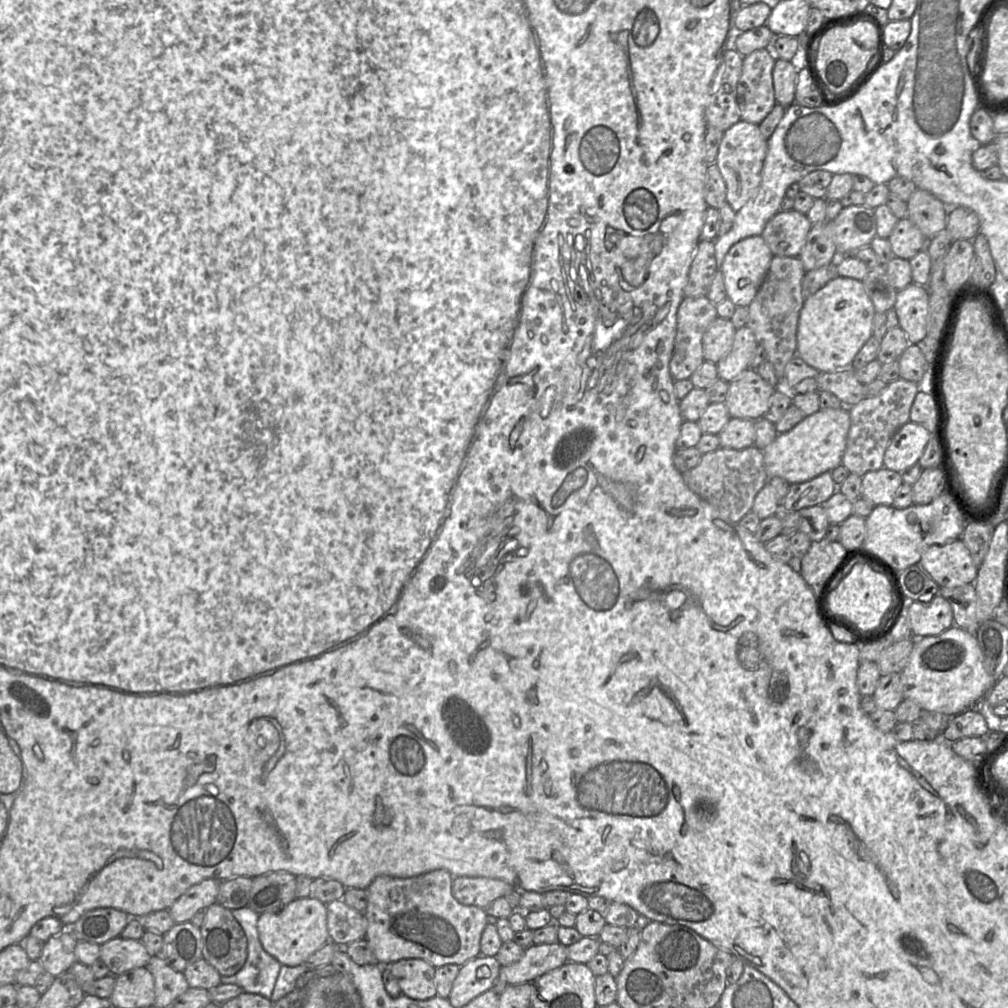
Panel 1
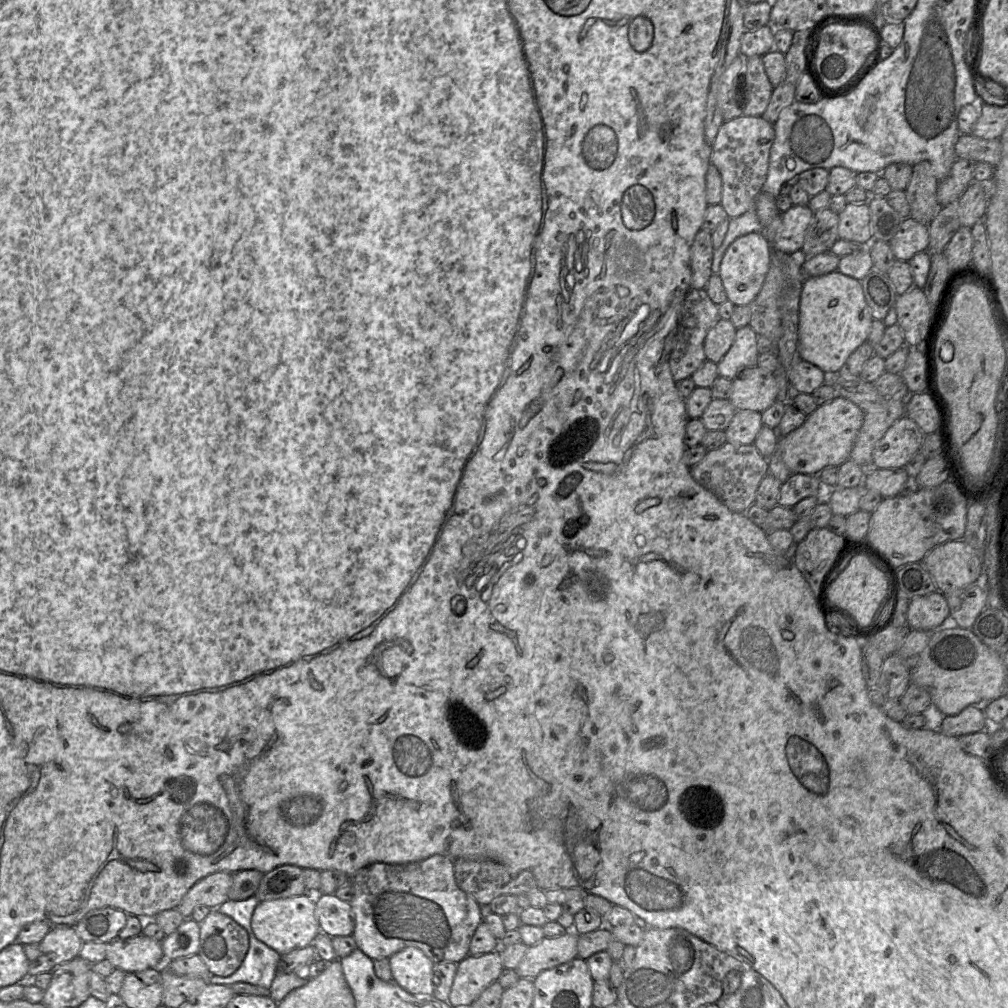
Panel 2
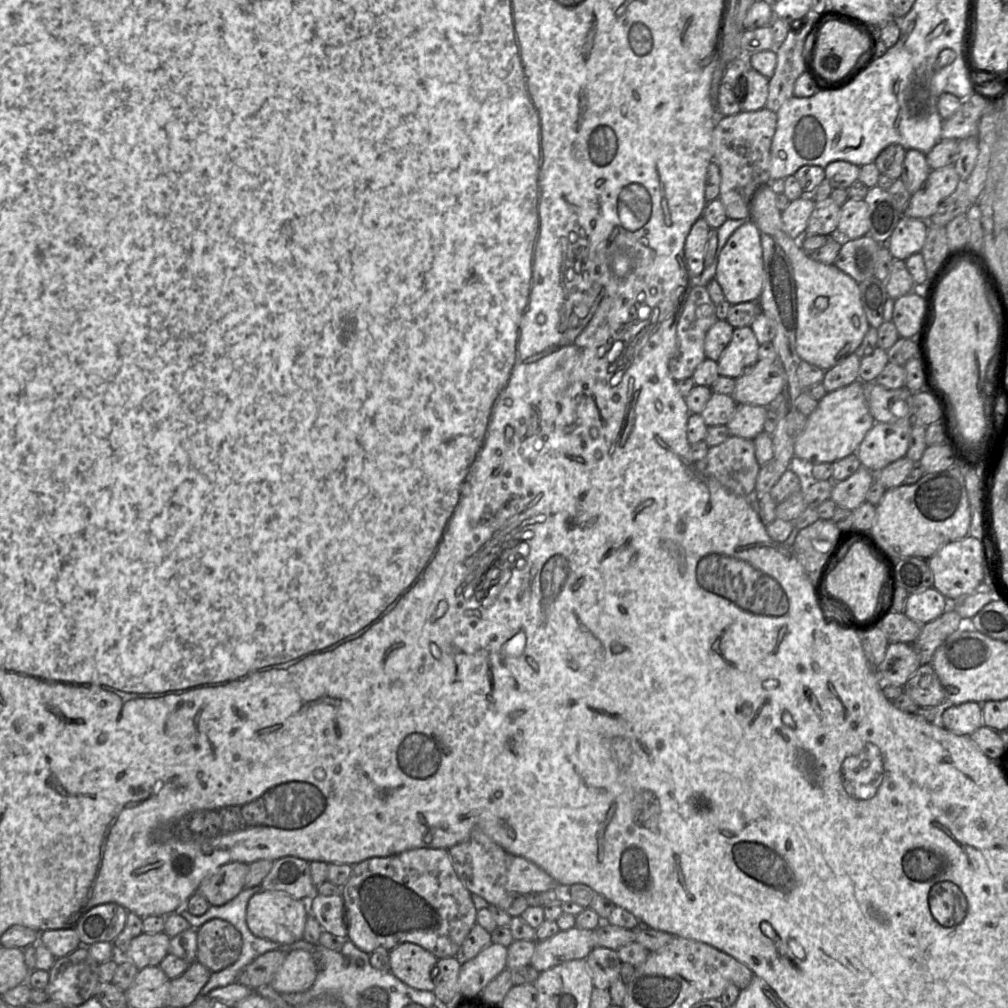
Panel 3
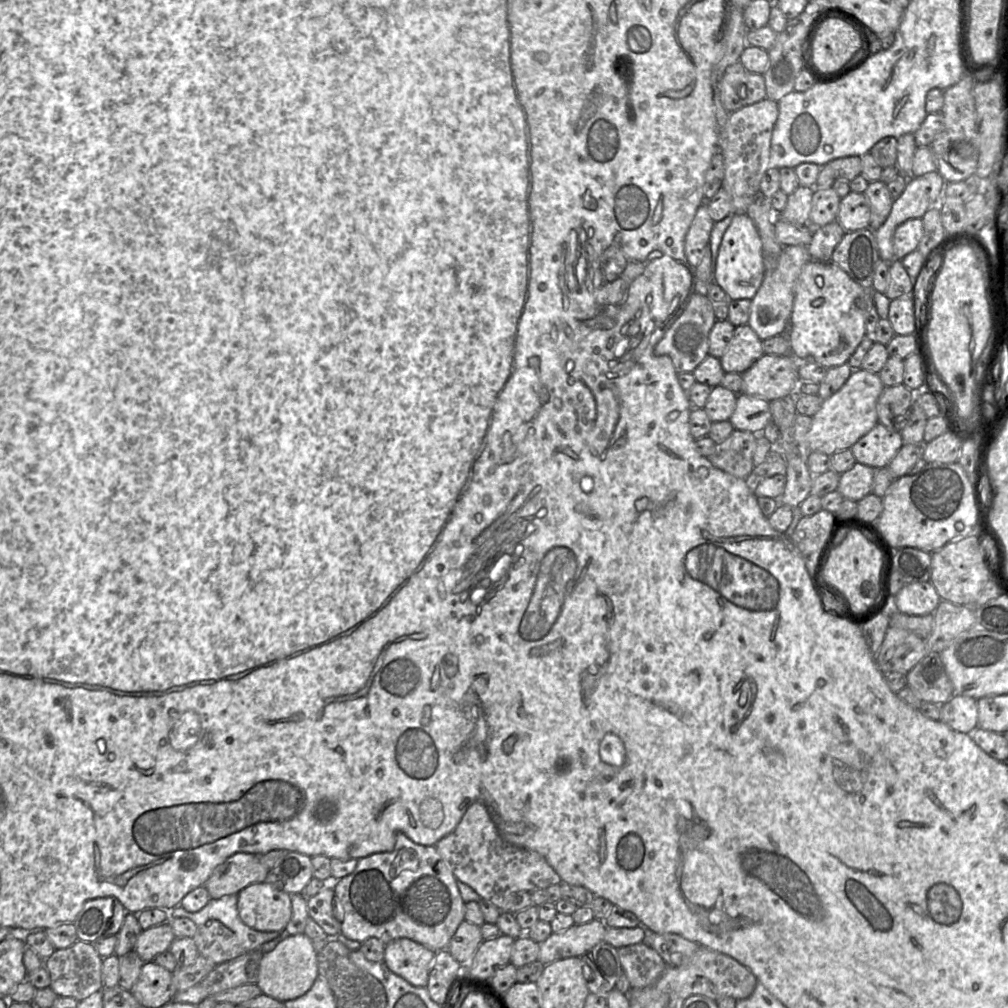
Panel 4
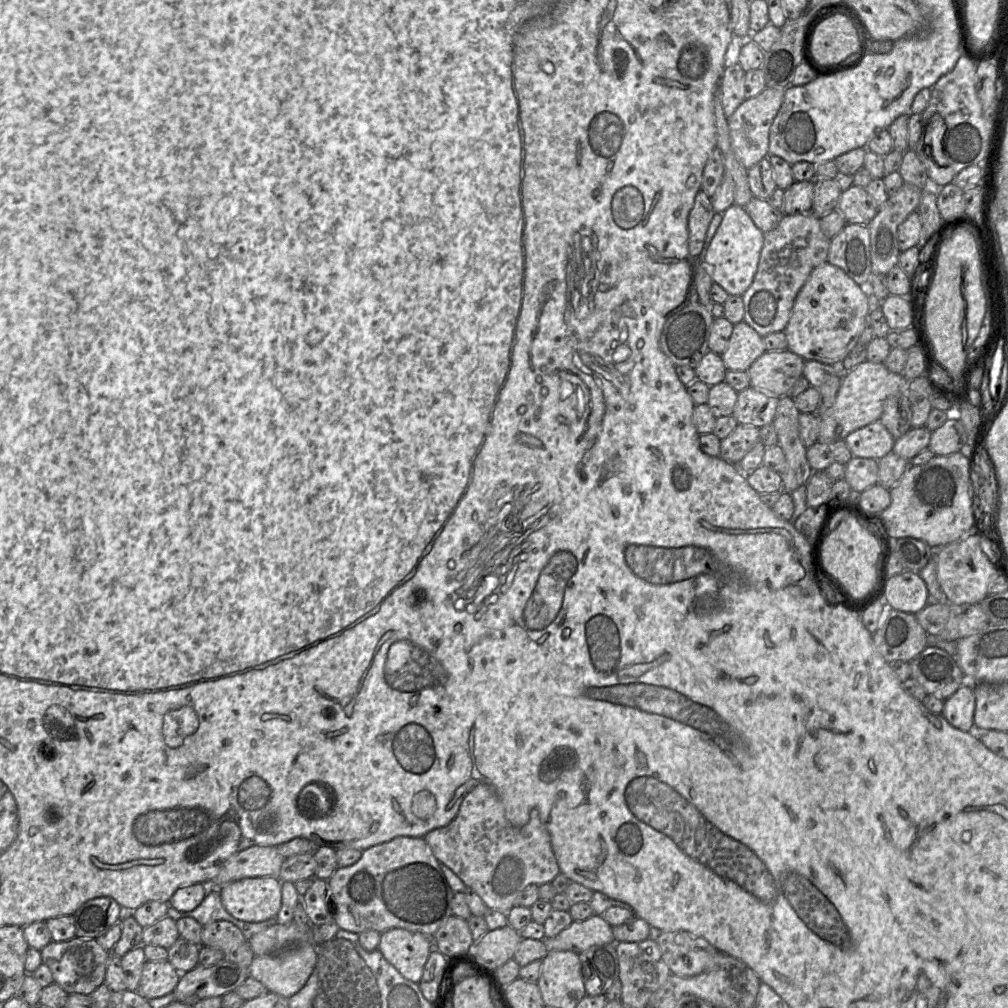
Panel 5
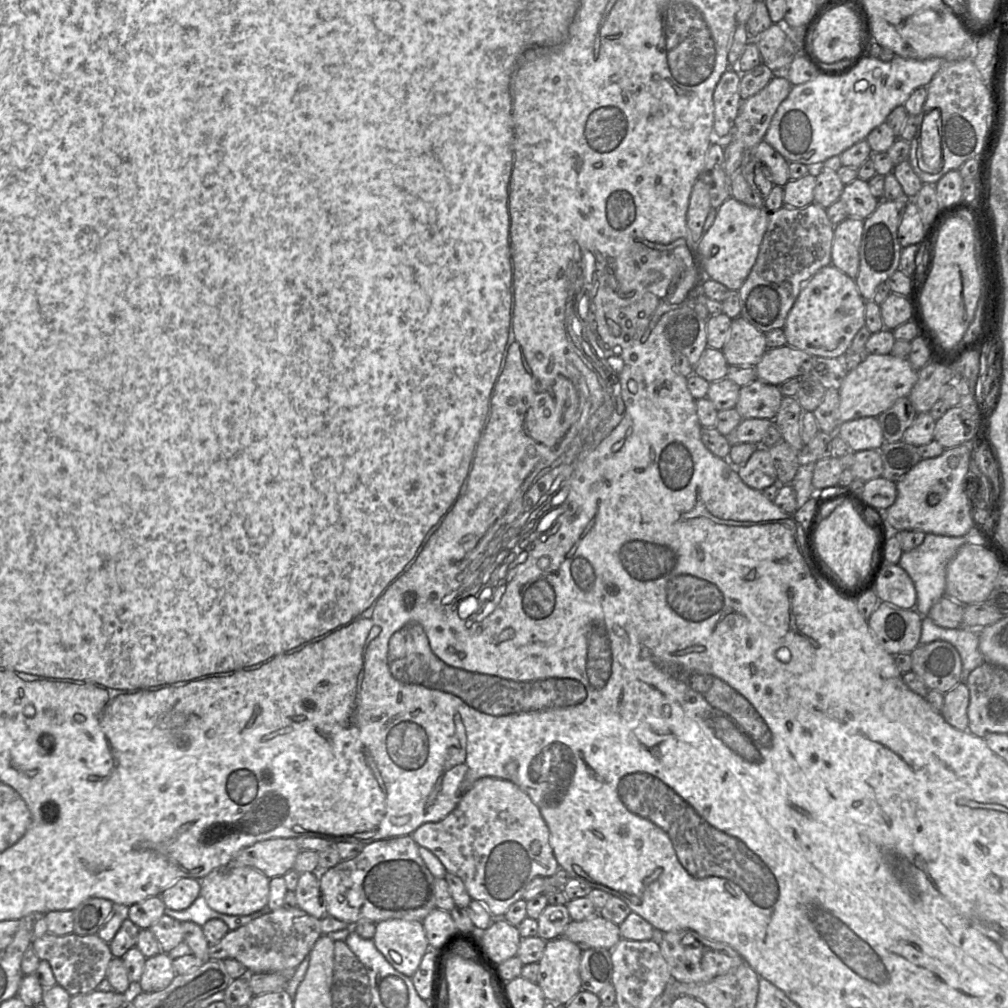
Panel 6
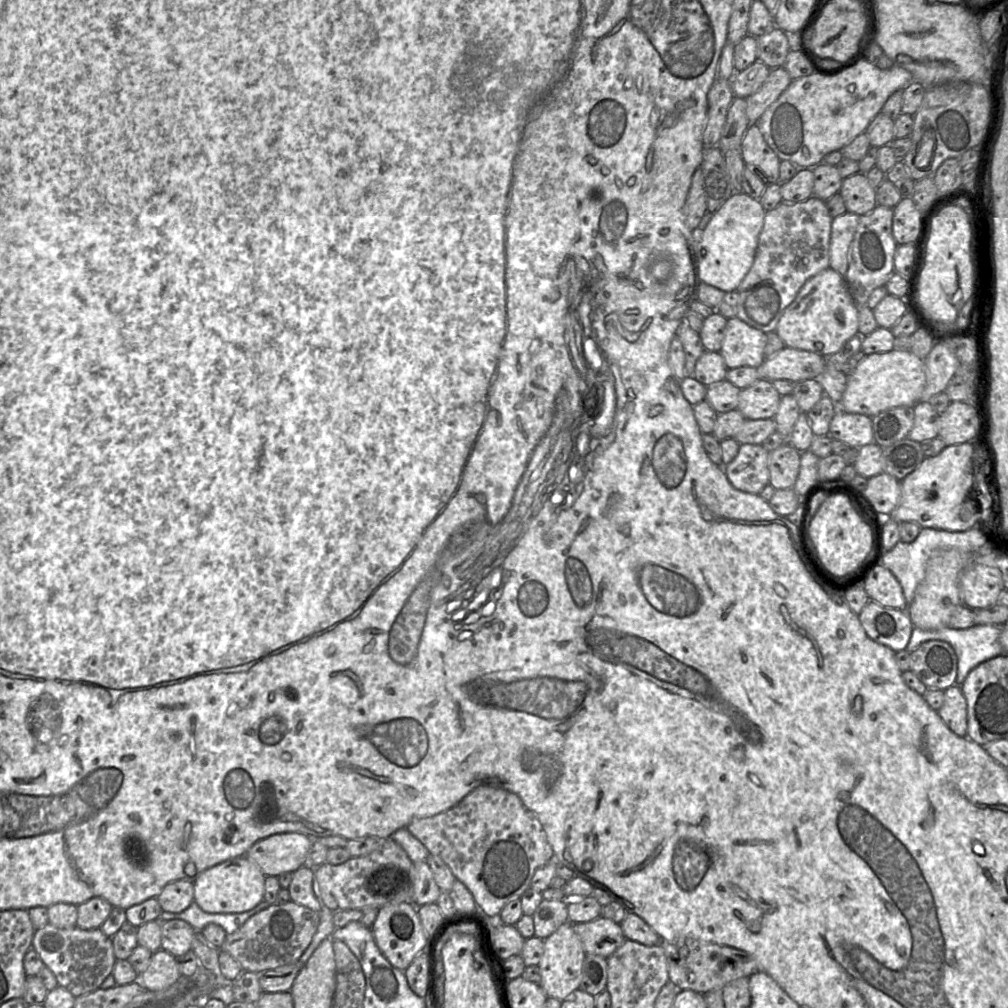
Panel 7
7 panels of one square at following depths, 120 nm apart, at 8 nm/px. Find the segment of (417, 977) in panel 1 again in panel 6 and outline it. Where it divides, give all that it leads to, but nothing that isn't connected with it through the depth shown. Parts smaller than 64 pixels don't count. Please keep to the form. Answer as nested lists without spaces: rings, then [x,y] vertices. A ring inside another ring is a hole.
[[[388,919],[376,923],[375,946],[400,973],[412,978],[430,949],[421,921]]]

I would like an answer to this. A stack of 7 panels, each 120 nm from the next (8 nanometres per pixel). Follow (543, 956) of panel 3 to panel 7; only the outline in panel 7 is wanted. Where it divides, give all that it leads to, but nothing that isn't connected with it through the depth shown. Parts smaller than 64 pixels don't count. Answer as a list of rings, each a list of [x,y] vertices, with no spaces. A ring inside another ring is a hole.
[[[601,916],[590,922],[573,924],[573,928],[586,954],[608,958],[626,940],[620,924]]]

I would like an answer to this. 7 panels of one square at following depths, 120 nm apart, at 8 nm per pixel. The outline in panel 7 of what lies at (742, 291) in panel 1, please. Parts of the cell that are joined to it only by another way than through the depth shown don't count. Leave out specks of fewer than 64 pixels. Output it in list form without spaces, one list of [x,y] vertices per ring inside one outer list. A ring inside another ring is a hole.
[[[744,192],[734,193],[713,213],[705,230],[695,238],[697,273],[701,283],[709,284],[724,292],[737,291],[753,265],[765,213],[759,199],[753,199]]]

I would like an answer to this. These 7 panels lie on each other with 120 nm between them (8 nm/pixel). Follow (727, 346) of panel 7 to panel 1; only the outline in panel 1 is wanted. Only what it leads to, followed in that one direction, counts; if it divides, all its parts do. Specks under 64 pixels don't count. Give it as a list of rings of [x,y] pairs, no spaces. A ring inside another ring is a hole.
[[[748,326],[738,328],[729,352],[717,363],[718,377],[731,382],[750,369],[758,342]]]

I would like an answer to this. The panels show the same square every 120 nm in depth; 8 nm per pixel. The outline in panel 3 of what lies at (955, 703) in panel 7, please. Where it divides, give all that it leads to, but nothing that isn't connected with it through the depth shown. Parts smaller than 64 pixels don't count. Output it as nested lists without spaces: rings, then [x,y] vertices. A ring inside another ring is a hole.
[[[974,701],[948,707],[942,714],[942,720],[946,729],[963,735],[971,735],[984,725],[982,707]]]

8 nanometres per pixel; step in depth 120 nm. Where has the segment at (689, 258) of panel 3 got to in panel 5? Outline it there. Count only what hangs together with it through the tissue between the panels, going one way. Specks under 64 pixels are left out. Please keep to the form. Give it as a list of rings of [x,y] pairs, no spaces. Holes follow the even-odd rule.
[[[700,190],[688,217],[689,252],[695,258],[703,255],[706,233],[714,214],[711,197]]]

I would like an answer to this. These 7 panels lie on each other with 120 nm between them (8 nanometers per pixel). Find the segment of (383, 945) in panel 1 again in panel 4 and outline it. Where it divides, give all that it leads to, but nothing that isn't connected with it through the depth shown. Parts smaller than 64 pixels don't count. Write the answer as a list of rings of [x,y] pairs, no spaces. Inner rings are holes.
[[[404,834],[396,836],[392,851],[378,852],[358,859],[355,870],[332,881],[335,893],[334,917],[341,922],[341,933],[358,942],[378,938],[385,945],[399,938],[409,938],[438,952],[447,949],[459,925],[465,920],[465,902],[457,879],[435,846],[413,842]]]

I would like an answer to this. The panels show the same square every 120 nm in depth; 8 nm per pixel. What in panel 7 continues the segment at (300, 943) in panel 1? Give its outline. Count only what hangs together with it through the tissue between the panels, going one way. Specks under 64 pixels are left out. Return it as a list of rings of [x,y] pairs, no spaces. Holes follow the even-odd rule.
[[[246,856],[236,857],[203,871],[193,882],[194,903],[207,913],[241,913],[264,900],[266,875]]]

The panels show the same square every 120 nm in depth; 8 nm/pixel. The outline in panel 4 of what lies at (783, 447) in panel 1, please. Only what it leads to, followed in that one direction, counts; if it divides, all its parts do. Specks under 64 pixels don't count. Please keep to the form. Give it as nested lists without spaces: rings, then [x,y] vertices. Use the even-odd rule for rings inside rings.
[[[862,368],[854,369],[844,385],[831,397],[824,399],[820,409],[812,416],[812,425],[806,437],[806,449],[803,449],[805,458],[808,451],[823,452],[831,456],[837,451],[850,449],[861,437],[876,426],[878,424],[877,401],[884,387],[878,373]]]

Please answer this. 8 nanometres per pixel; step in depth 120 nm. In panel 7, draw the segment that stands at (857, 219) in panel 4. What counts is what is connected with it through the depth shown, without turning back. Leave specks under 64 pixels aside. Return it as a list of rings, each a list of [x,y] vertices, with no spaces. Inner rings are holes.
[[[855,173],[844,178],[839,193],[847,211],[857,215],[866,215],[878,205],[876,188],[872,186],[866,173]]]

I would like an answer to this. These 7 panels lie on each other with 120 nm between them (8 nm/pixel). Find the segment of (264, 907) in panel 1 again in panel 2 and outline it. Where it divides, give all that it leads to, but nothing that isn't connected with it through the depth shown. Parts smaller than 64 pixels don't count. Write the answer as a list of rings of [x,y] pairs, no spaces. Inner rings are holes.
[[[282,865],[263,875],[254,895],[263,902],[300,896],[306,892],[303,869],[295,865]]]

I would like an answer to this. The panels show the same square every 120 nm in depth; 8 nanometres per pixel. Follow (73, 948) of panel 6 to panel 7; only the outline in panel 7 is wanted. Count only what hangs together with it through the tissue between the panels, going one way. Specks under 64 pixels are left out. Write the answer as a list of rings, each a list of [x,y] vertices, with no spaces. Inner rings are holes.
[[[47,923],[35,930],[31,948],[55,975],[58,986],[68,990],[75,998],[100,988],[106,977],[112,974],[116,962],[112,940],[100,928],[58,928]]]

